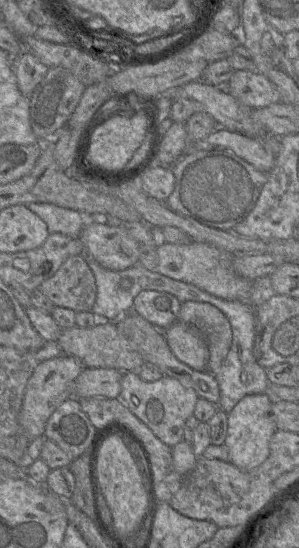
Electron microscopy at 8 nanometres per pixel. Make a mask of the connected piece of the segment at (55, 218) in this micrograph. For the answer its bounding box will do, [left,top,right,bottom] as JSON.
[27,203,101,238]

